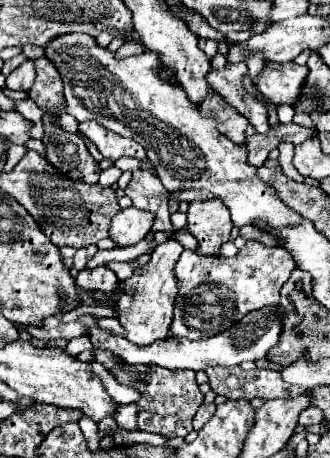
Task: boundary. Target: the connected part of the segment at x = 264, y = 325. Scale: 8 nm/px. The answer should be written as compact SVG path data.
M266 307L266 309L260 309L260 311L252 311L240 323L230 327L228 331L224 331L220 335L214 335L214 337L208 337L208 339L190 341L190 339L182 339L182 337L168 337L166 341L156 341L148 347L134 345L128 339L124 339L122 335L100 329L98 327L98 317L94 317L94 315L82 315L82 317L78 317L78 321L86 327L94 349L112 351L116 357L120 357L122 361L126 361L130 365L132 363L148 363L148 365L166 367L170 371L178 371L178 369L200 371L200 369L214 367L214 365L232 367L232 365L240 365L242 361L264 359L268 355L268 351L278 343L278 337L280 337L280 331L282 331L282 321L280 321L278 307Z

